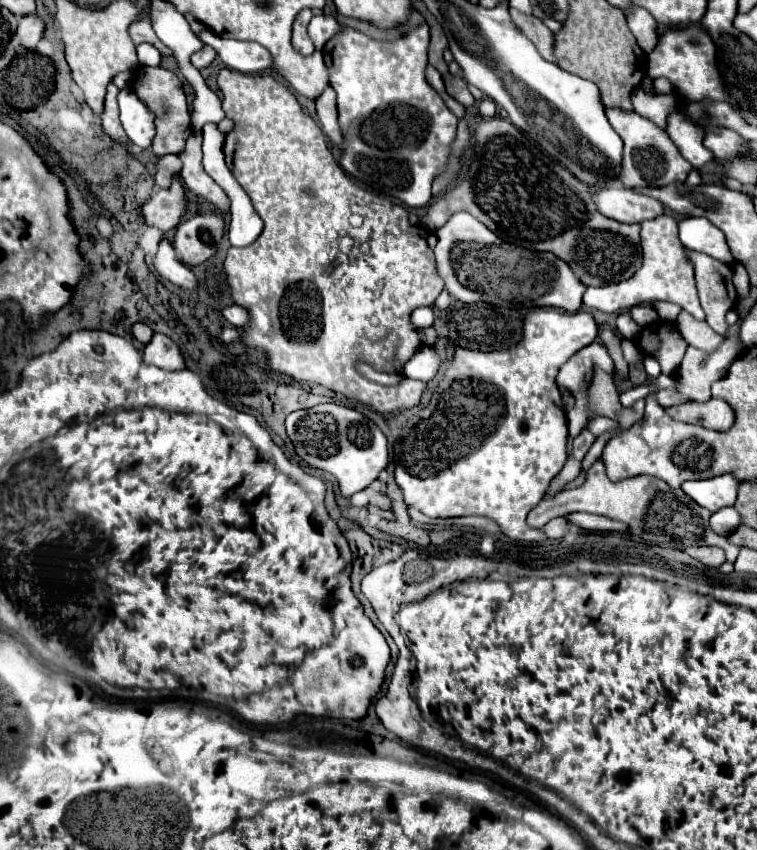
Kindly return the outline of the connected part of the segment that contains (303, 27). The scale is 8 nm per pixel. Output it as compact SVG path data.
M310 9L302 10L294 21L294 32L292 32L292 46L302 56L310 56L314 52L314 42L308 36L307 27L313 17Z

